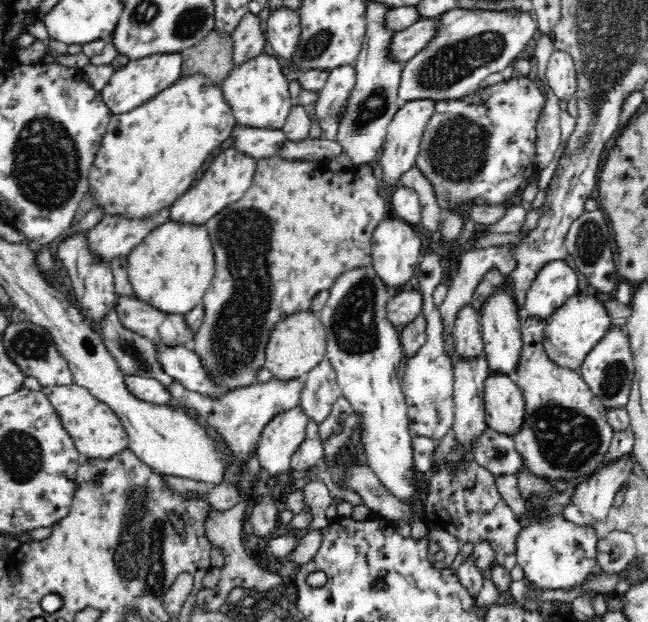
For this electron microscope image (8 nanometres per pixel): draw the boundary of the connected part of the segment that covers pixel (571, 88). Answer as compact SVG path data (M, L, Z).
M555 50L549 59L547 78L550 87L561 101L569 101L576 95L577 73L573 57L568 52Z

